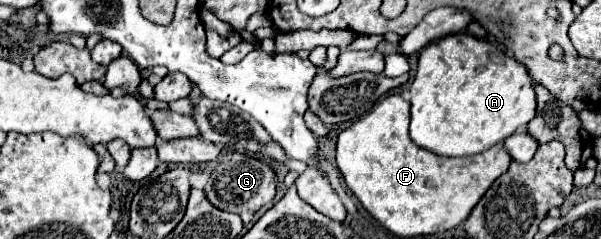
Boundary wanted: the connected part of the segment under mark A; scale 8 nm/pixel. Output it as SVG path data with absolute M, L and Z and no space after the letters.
M466 33L446 35L440 41L426 45L418 57L418 71L416 79L410 85L410 105L412 105L412 121L410 121L410 137L422 149L428 149L436 155L444 157L466 157L476 155L492 145L504 141L508 153L514 161L526 163L534 157L538 143L528 137L524 127L536 115L536 97L534 97L534 83L522 63L508 57L496 45L484 39L476 39Z

